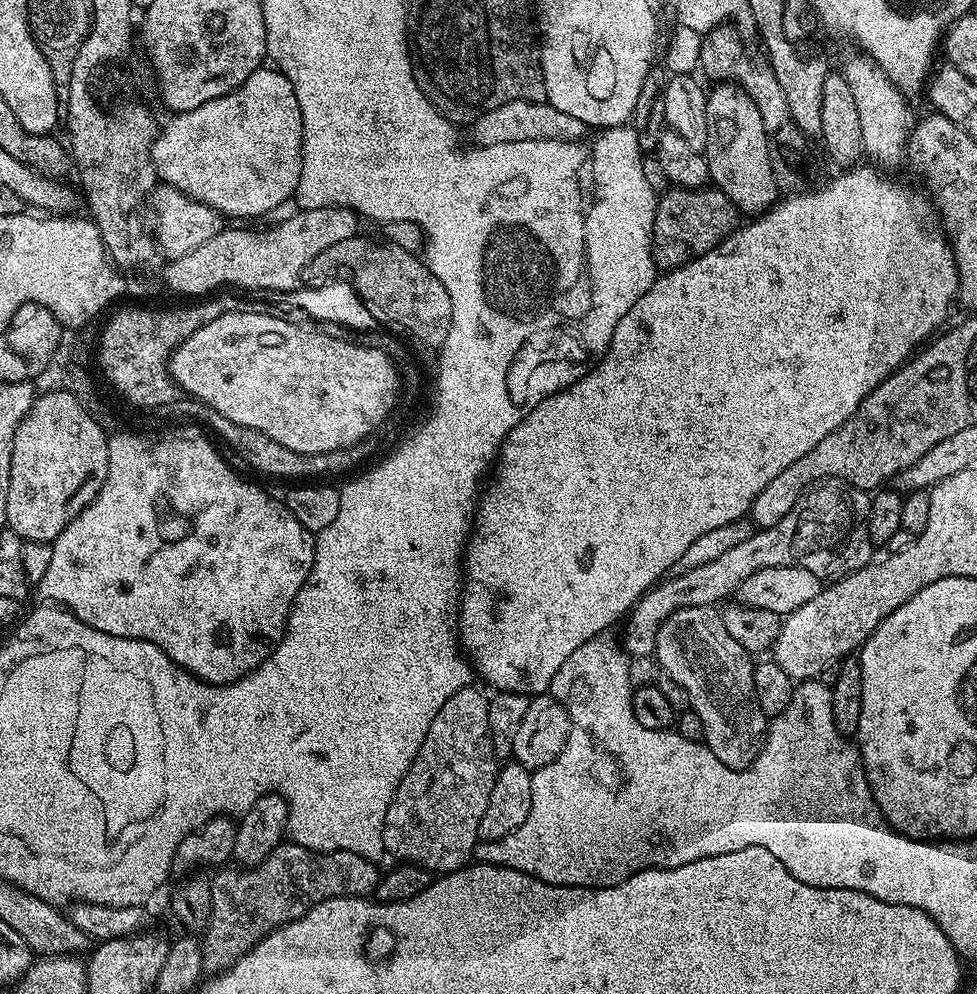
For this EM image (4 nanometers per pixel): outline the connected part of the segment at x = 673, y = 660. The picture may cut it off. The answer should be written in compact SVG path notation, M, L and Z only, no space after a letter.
M690 606L670 614L670 618L666 618L656 635L654 660L660 663L659 671L663 675L674 678L674 682L678 682L678 686L682 686L686 694L690 694L691 711L696 712L698 718L702 718L703 743L707 744L714 758L731 768L749 768L764 749L770 718L756 701L752 677L753 657L745 648L738 646L734 638L730 638L720 612L712 606Z

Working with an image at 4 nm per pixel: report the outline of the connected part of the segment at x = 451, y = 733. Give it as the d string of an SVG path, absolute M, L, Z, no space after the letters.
M476 686L463 688L452 695L446 702L446 706L442 706L442 710L438 710L438 718L434 718L434 722L430 722L430 730L426 734L426 738L422 742L422 746L410 766L410 770L406 770L406 774L398 786L398 790L390 802L390 810L386 810L384 851L389 857L391 855L397 856L397 861L416 864L419 868L425 868L427 872L433 874L458 872L473 859L477 843L480 840L482 814L486 814L486 802L490 802L490 790L494 790L494 782L496 781L496 773L498 771L498 757L490 738L490 710L488 709L488 701L489 697L487 695L483 696L476 689Z

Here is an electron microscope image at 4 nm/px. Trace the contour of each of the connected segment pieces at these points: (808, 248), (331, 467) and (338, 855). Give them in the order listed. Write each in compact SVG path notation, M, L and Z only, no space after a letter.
M863 163L852 166L857 166L857 168L849 167L847 170L837 171L840 173L833 180L826 181L821 188L816 188L813 192L801 190L777 199L776 203L767 212L759 213L758 218L749 219L752 221L745 228L744 225L737 227L736 231L731 232L715 250L686 262L680 268L673 268L657 275L656 281L650 286L650 290L646 290L646 294L642 294L642 298L638 298L638 302L634 302L634 306L630 306L630 310L622 318L622 322L618 322L618 326L614 330L614 338L603 358L596 361L593 368L578 382L574 382L568 388L563 388L561 392L553 392L537 399L535 401L536 408L530 409L525 416L523 413L519 417L514 430L510 430L510 434L504 439L504 444L500 447L494 461L496 481L489 488L487 485L486 491L478 501L476 518L472 525L472 535L468 537L468 546L464 553L462 595L458 605L458 639L474 669L475 675L477 677L484 676L485 682L492 687L492 690L496 692L517 692L529 698L547 693L553 687L558 670L562 670L562 662L566 662L566 658L570 658L570 654L574 654L574 650L578 650L583 644L589 644L591 640L597 639L601 634L607 633L604 631L615 620L623 621L635 604L655 584L660 583L676 568L678 558L682 558L682 554L686 554L686 550L690 550L690 546L694 546L694 542L698 542L698 538L702 538L702 534L707 534L710 530L718 530L718 526L735 524L737 520L745 519L751 513L754 498L758 498L758 494L762 494L762 490L766 490L766 486L770 486L770 482L774 482L774 478L778 478L778 474L782 474L782 470L786 470L786 466L798 462L798 458L802 458L802 454L810 454L810 450L814 450L814 446L818 446L818 442L822 442L822 438L826 438L826 434L838 430L838 426L842 426L842 422L849 420L854 414L854 410L858 410L861 402L888 375L905 363L913 355L914 349L923 345L937 331L935 328L947 318L952 303L957 303L958 300L960 275L956 269L956 259L952 253L952 245L939 231L936 233L928 225L928 208L930 212L930 204L925 193L923 191L920 191L921 193L915 192L910 185L883 176L879 172L881 169L871 163Z
M180 398L184 400L169 399L155 409L154 416L160 420L170 420L172 422L184 422L186 420L196 420L212 426L236 452L237 456L254 471L272 476L274 478L294 478L293 480L308 480L311 478L322 478L324 474L340 474L356 467L360 462L376 453L378 450L378 436L371 435L365 440L360 440L348 448L339 448L336 451L324 451L322 454L304 455L298 451L290 451L281 443L274 442L272 438L267 438L260 431L250 427L238 426L228 418L219 414L218 411L206 406L200 401L191 398Z
M281 842L260 864L253 868L224 866L216 877L211 877L212 913L210 922L202 936L201 956L203 971L219 974L231 968L239 956L245 956L254 945L262 942L275 928L294 922L305 916L316 904L335 896L358 896L368 898L376 891L376 884L381 878L381 869L376 869L373 861L362 858L353 852L311 852L291 842Z

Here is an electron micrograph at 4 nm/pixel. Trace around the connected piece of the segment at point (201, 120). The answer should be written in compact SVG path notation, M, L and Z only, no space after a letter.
M262 66L258 70L254 70L254 74L250 74L250 78L246 78L246 82L242 82L242 86L238 86L230 94L226 94L222 98L214 98L210 102L202 102L202 106L198 106L194 110L177 112L171 119L172 121L165 128L163 125L159 129L157 138L152 144L152 165L156 168L157 177L163 183L182 190L182 194L210 206L225 218L231 218L231 216L264 216L267 212L274 211L279 204L284 204L287 200L289 203L295 197L300 167L302 166L302 142L304 141L302 110L298 106L294 86L290 86L288 79L275 67Z

